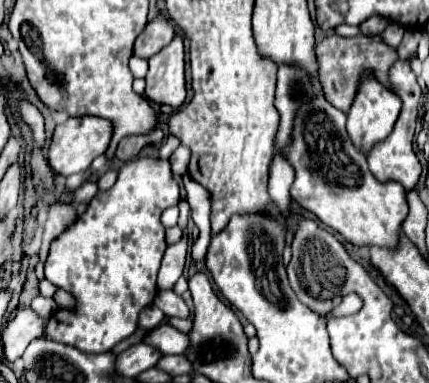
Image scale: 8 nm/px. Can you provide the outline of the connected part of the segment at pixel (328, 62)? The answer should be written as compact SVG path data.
M333 34L317 44L317 60L319 60L319 78L321 78L321 84L325 86L325 98L329 98L329 102L333 102L333 106L337 106L339 110L349 112L349 106L357 92L357 80L361 70L365 68L375 70L379 82L389 86L387 70L397 60L397 54L395 54L395 48L385 44L381 36L359 34L353 38L343 38Z

